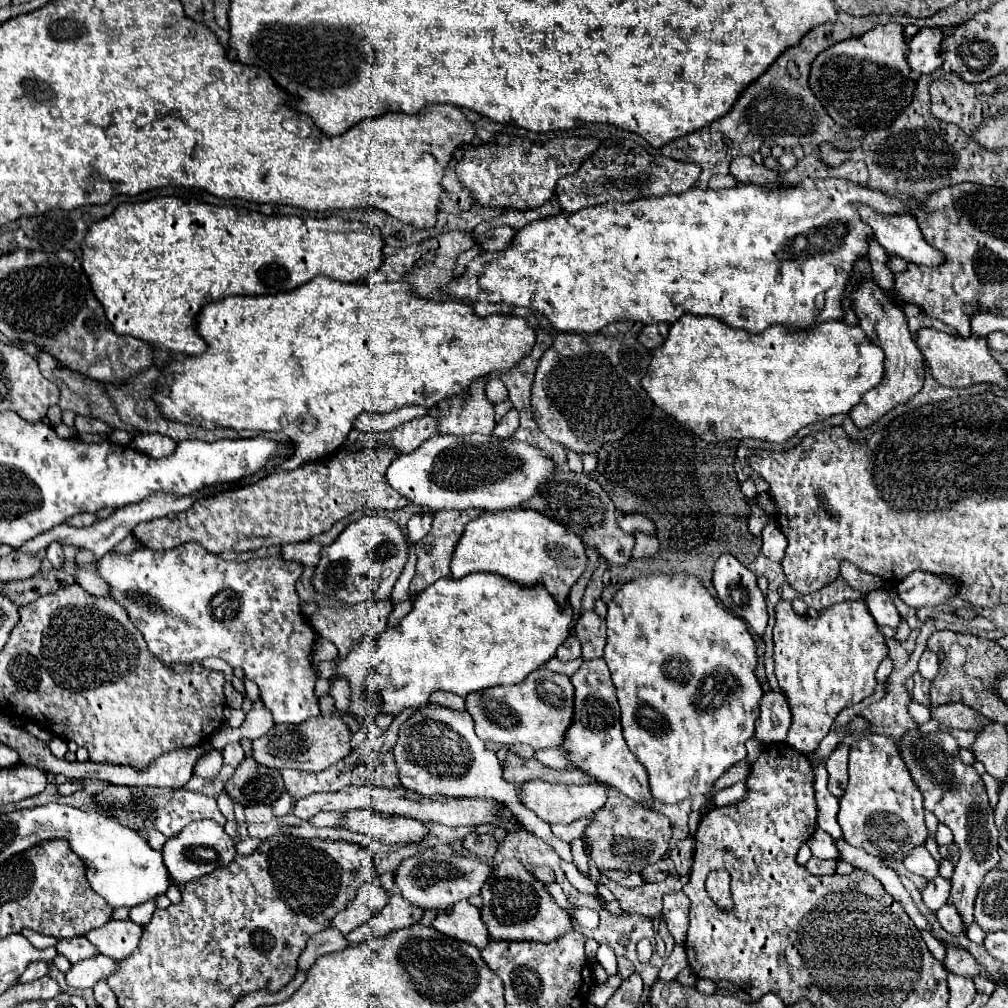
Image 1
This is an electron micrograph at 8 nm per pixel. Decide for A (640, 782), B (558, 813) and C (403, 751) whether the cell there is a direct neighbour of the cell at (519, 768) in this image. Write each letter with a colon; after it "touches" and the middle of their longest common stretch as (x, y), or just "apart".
A: touches (583, 772)
B: touches (556, 783)
C: touches (504, 779)

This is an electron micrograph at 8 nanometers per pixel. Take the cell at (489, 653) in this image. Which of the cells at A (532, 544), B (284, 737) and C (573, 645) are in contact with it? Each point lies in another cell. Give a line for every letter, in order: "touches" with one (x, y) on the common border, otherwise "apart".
A: touches (514, 581)
B: touches (350, 690)
C: touches (561, 643)

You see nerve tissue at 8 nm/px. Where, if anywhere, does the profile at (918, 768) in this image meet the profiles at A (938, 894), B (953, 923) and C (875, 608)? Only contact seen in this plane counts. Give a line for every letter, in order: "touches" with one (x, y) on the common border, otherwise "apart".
A: touches (949, 893)
B: touches (959, 913)
C: apart

